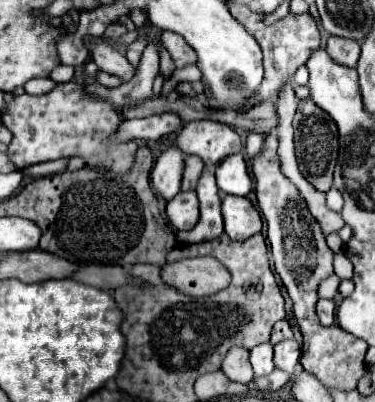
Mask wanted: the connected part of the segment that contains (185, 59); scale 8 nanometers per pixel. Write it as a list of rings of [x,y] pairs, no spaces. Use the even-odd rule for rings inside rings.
[[[164,32],[162,34],[162,46],[170,52],[176,68],[184,68],[184,66],[196,62],[194,50],[184,42],[184,38],[180,38],[174,32]]]

